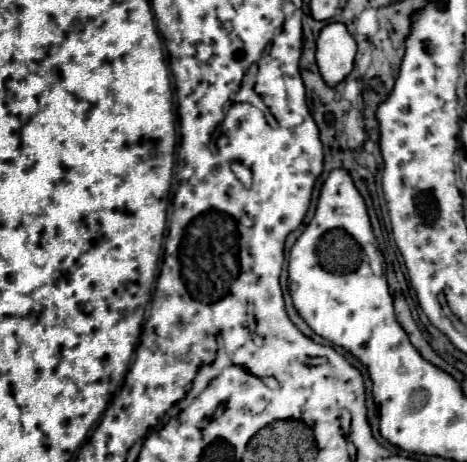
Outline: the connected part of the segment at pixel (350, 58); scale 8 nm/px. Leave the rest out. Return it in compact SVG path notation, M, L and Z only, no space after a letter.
M326 24L316 40L316 64L328 86L338 86L354 68L356 42L344 24Z

